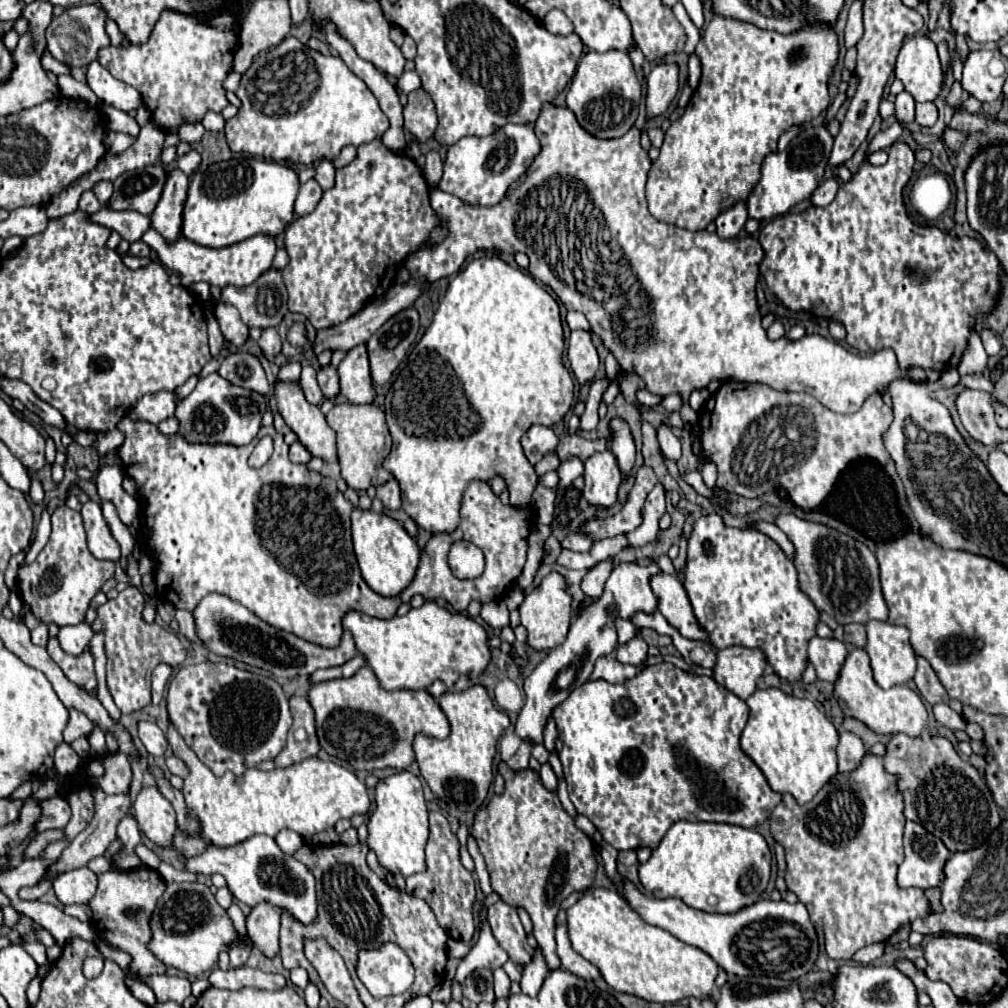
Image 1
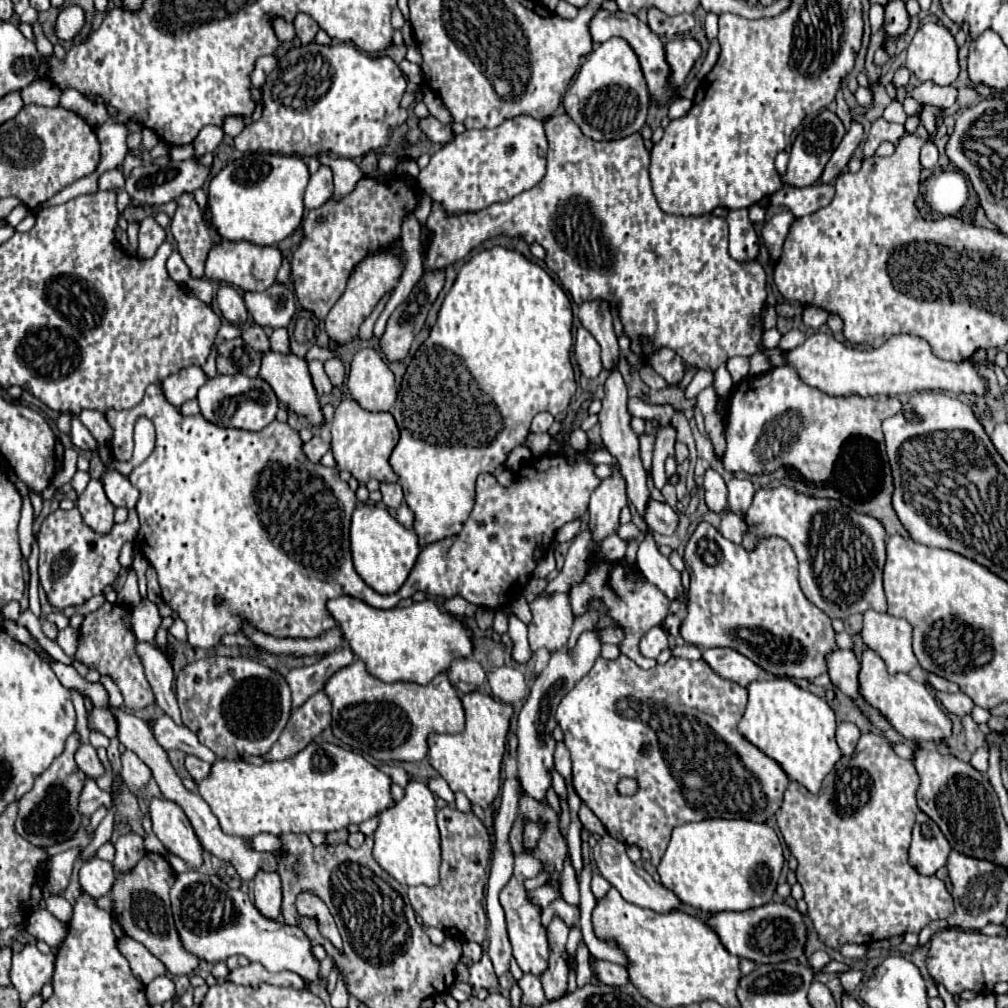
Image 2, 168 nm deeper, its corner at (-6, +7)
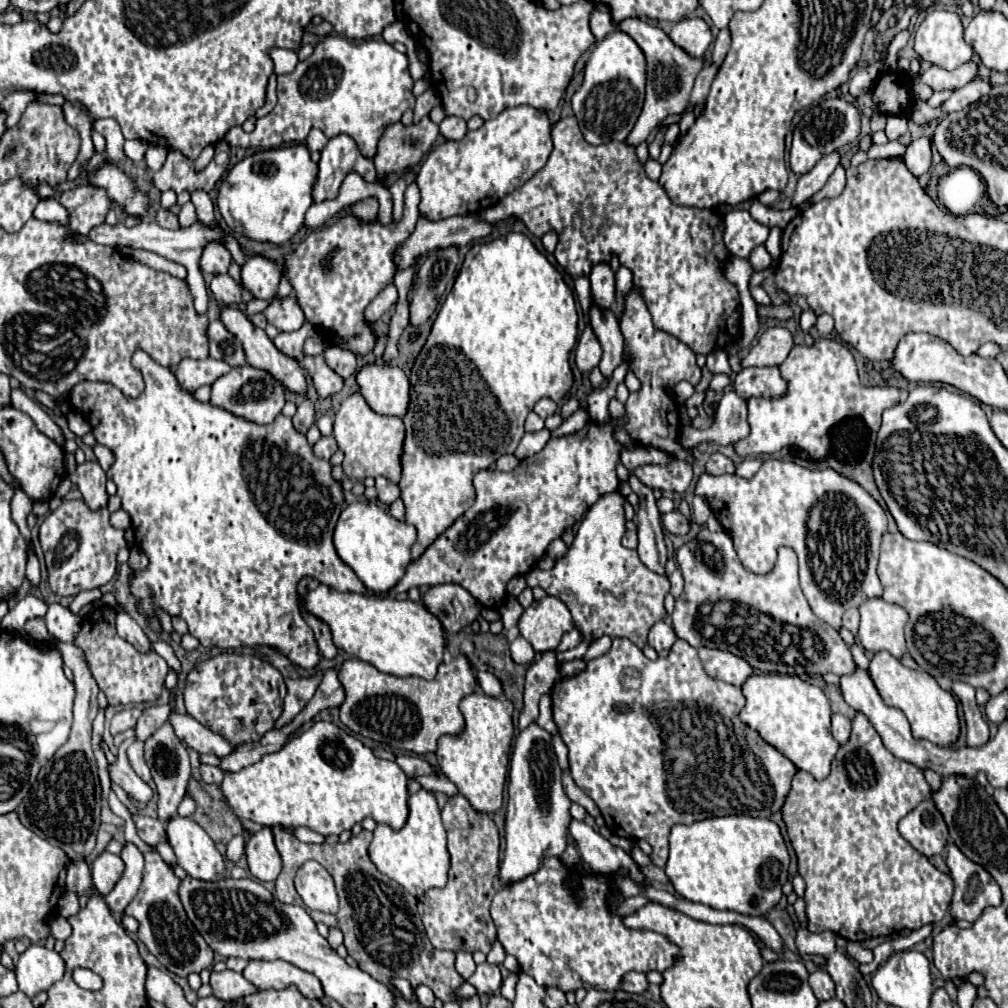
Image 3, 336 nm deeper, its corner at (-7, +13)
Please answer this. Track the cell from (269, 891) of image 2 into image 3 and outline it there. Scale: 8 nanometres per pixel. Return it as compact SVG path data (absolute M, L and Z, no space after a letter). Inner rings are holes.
M264 826L262 830L254 832L248 838L246 856L248 856L248 866L254 878L264 882L264 880L276 880L276 876L280 874L282 858L274 846L272 828Z

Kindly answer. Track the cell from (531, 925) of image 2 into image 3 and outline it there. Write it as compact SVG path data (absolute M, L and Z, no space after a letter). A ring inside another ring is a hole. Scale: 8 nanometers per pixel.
M548 858L536 874L496 892L490 906L490 916L496 926L496 938L508 954L516 956L524 974L532 976L544 988L556 986L566 994L576 992L578 988L616 992L624 974L632 970L666 972L668 968L672 968L674 960L680 954L680 948L658 932L626 928L624 918L612 914L610 910L608 900L612 890L614 874L582 874L578 868L568 868L566 864L562 864L560 858Z

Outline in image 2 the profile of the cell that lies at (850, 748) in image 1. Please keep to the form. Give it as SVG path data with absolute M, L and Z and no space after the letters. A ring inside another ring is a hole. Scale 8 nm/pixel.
M841 722L837 726L837 744L839 744L843 756L851 756L855 752L855 746L857 746L859 738L861 738L861 730L855 724Z

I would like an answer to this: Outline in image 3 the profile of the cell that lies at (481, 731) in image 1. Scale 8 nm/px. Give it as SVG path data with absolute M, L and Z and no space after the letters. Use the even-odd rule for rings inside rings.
M476 690L460 702L460 710L464 712L466 728L460 736L442 736L438 740L438 766L448 780L454 782L458 792L468 798L476 812L494 814L502 806L502 792L510 764L514 706L506 698L492 698L482 690Z

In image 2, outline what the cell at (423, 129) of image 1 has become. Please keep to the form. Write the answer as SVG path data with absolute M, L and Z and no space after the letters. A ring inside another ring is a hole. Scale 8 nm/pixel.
M427 116L427 118L421 118L419 120L419 128L423 130L423 134L431 140L431 142L439 142L439 144L445 144L453 138L453 132L449 126L441 124L437 118L433 116Z

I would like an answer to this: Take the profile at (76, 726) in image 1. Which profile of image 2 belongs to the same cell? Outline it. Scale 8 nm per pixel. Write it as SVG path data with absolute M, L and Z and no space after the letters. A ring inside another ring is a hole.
M93 708L87 714L87 720L89 720L89 730L97 730L97 732L105 734L107 738L115 738L117 736L117 722L107 710Z

